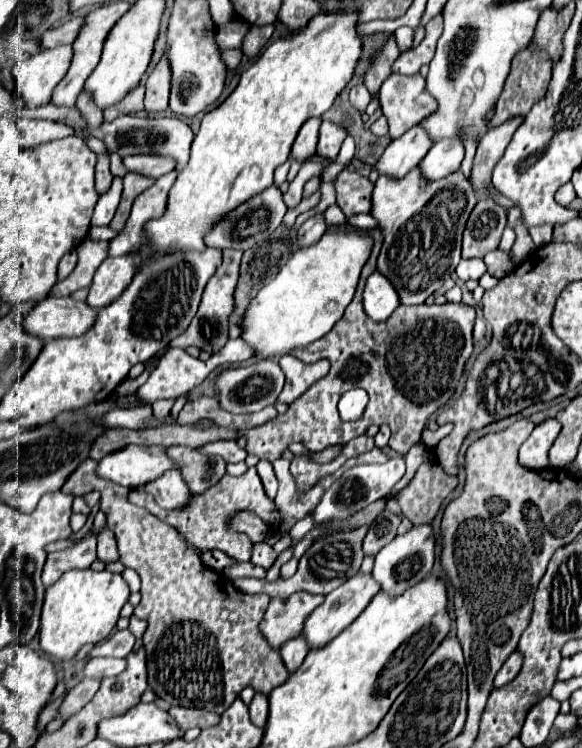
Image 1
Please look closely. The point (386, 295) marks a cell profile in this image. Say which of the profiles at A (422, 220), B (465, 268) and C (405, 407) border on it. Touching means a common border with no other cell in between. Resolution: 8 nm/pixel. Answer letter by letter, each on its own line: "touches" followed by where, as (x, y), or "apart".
A: touches (391, 284)
B: apart
C: touches (380, 321)

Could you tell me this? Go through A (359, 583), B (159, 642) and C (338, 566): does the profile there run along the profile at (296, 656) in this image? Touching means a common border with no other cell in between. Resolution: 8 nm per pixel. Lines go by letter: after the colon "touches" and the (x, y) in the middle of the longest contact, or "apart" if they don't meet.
A: touches (305, 641)
B: touches (283, 661)
C: apart

